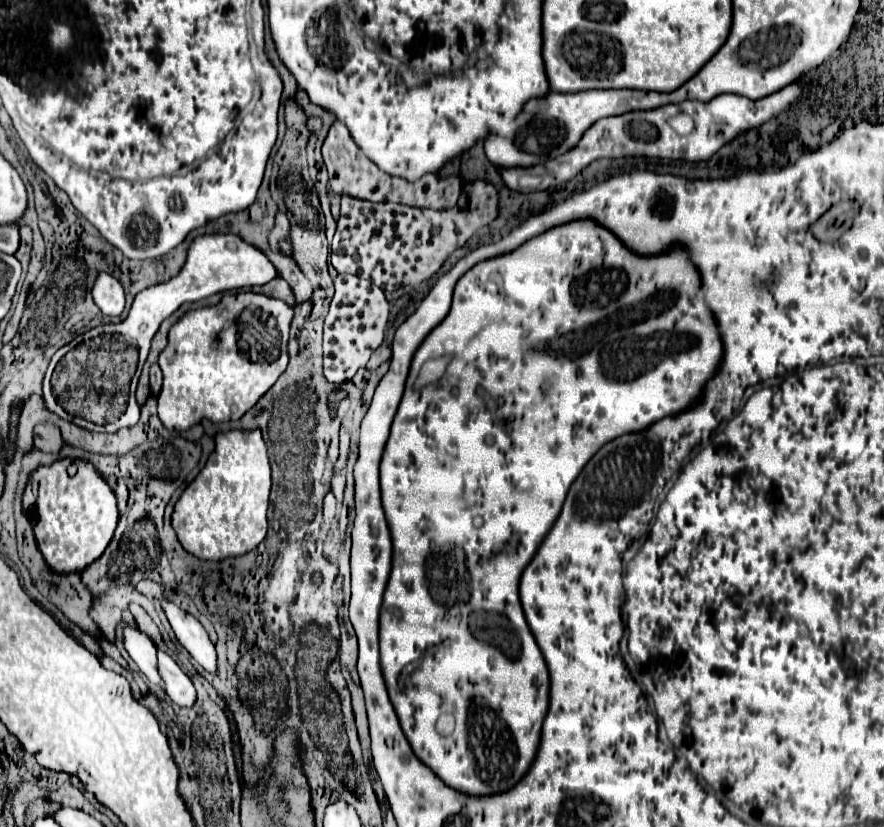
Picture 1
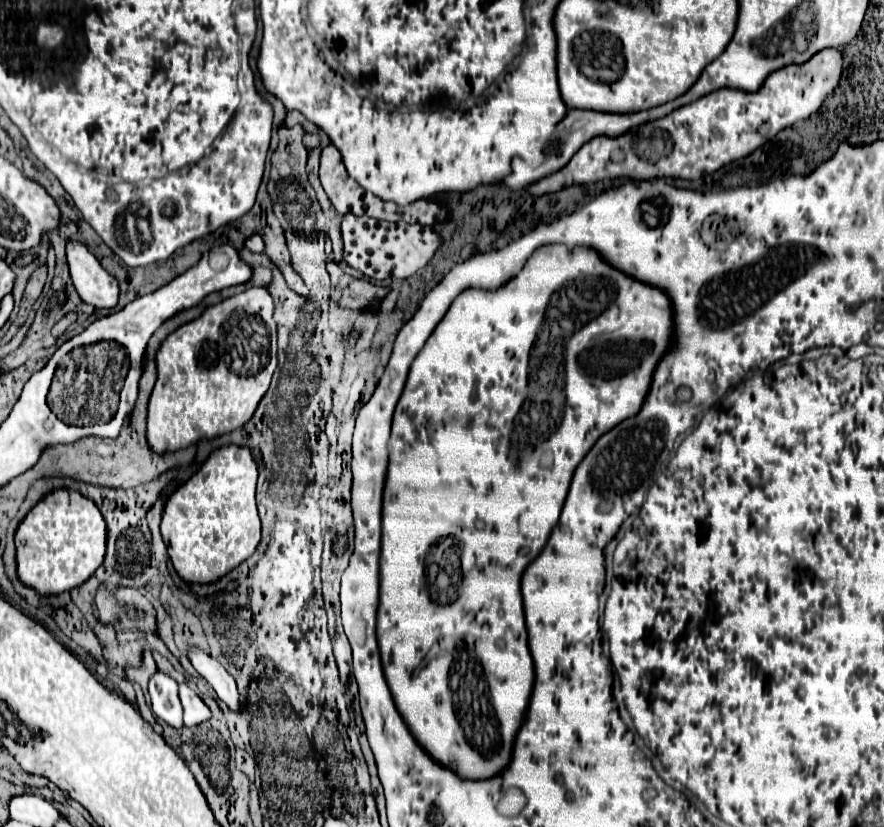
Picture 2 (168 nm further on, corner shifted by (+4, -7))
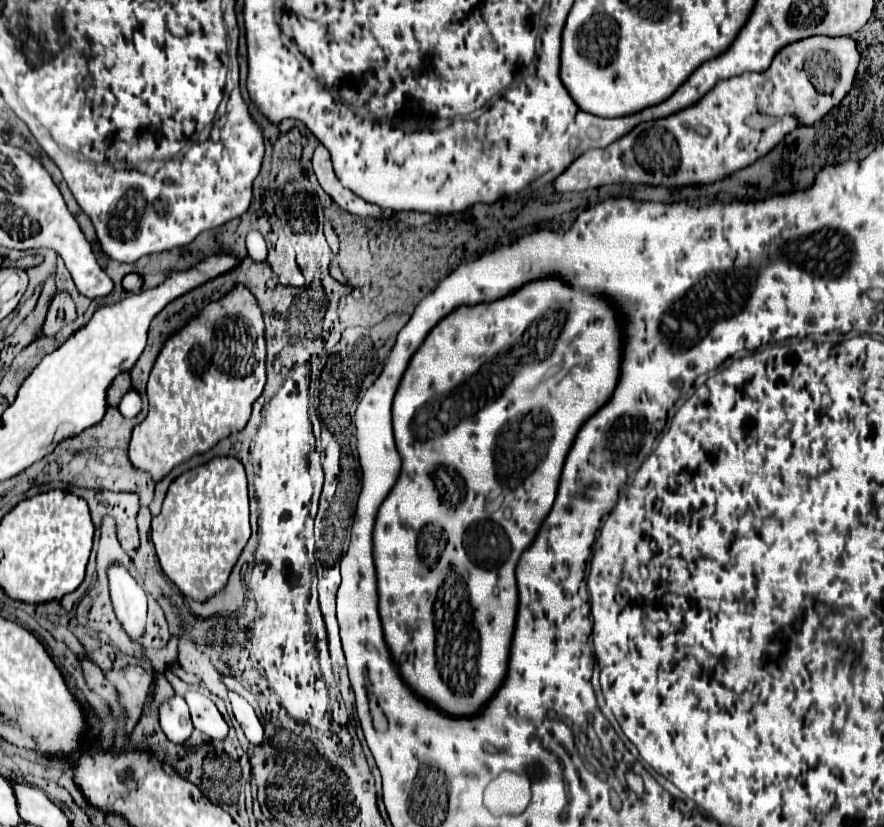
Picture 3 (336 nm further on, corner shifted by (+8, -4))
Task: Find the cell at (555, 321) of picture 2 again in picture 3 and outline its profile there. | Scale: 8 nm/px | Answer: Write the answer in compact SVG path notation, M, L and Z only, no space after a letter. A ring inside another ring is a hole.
M546 278L534 280L524 288L516 290L514 294L506 296L504 300L496 300L490 304L476 304L454 310L448 314L424 340L418 352L412 356L398 392L394 396L394 438L398 452L402 456L402 472L382 502L376 526L374 526L374 562L378 574L378 596L380 596L380 618L384 626L384 636L390 646L394 660L400 666L400 674L414 688L420 696L426 696L438 708L454 714L454 716L468 716L482 710L482 706L492 698L492 694L500 688L502 676L506 676L508 666L508 652L514 634L514 620L516 620L516 606L518 606L518 590L516 590L516 564L522 552L532 544L536 532L550 512L558 480L562 472L564 458L568 448L582 426L592 414L608 402L618 384L620 372L620 350L622 350L622 328L618 314L614 312L612 304L596 294L586 294L574 290L560 280Z

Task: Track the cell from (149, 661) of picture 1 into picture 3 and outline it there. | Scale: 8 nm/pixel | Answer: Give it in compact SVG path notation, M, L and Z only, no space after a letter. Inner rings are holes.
M174 696L160 706L160 726L174 744L184 744L190 738L194 724L184 698Z

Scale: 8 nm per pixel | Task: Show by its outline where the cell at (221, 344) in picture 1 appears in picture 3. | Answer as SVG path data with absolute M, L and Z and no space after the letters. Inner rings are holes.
M236 286L222 300L208 304L182 330L172 334L148 380L148 416L132 430L128 448L130 464L150 472L154 482L194 454L204 454L222 438L238 434L254 400L266 382L264 322L256 298L244 286Z

